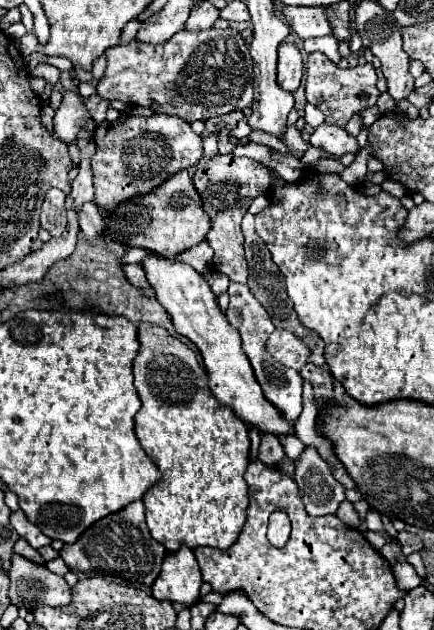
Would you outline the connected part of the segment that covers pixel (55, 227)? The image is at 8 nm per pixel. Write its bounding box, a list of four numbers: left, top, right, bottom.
[40,188,66,238]

